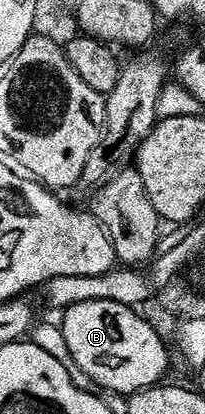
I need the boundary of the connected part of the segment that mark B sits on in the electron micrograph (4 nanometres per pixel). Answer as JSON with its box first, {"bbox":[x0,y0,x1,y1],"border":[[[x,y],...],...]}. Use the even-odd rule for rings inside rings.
{"bbox":[59,300,169,396],"border":[[[95,300],[66,309],[65,319],[59,322],[77,367],[105,390],[122,396],[151,389],[164,379],[161,377],[169,370],[166,339],[148,317],[140,318],[137,314],[138,311],[131,306],[111,300]]]}

